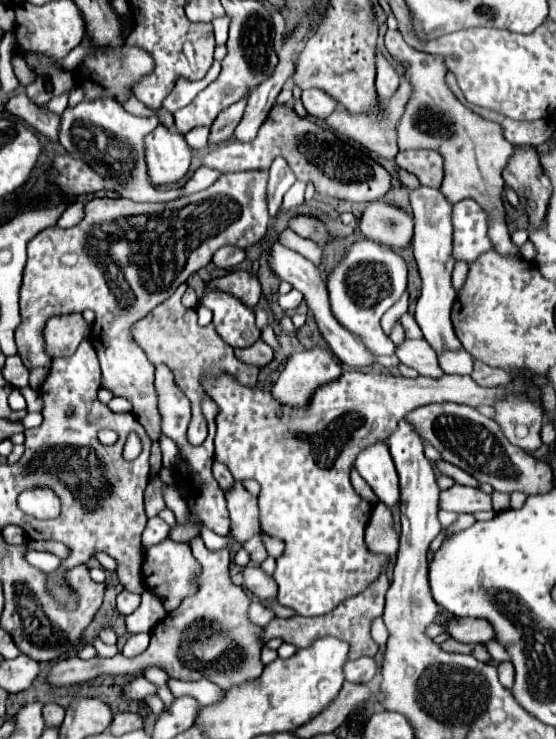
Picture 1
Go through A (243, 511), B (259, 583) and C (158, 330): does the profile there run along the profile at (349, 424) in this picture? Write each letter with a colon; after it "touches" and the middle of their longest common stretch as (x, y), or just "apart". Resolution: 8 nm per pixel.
A: touches (259, 515)
B: touches (275, 586)
C: touches (237, 380)

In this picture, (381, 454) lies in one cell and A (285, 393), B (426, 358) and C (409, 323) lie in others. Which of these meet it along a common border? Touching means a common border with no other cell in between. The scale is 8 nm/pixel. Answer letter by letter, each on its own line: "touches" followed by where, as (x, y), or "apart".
A: apart
B: apart
C: apart

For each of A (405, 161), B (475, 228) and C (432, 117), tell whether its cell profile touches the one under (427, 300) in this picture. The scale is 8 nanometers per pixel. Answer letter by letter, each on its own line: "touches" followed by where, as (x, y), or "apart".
A: touches (429, 186)
B: touches (450, 217)
C: touches (445, 196)

